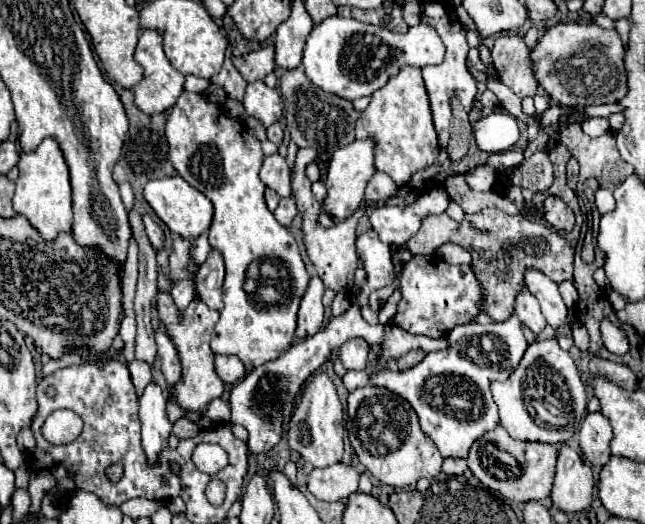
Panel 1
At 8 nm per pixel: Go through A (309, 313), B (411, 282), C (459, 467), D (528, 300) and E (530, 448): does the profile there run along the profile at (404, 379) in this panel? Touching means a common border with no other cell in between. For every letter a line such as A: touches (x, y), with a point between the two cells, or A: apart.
A: apart
B: touches (457, 325)
C: touches (455, 457)
D: touches (518, 318)
E: touches (479, 437)

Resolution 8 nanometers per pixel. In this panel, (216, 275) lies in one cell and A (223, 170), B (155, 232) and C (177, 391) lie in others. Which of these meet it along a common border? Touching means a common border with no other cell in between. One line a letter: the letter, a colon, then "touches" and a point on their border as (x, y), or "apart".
A: touches (224, 275)
B: apart
C: touches (208, 306)

